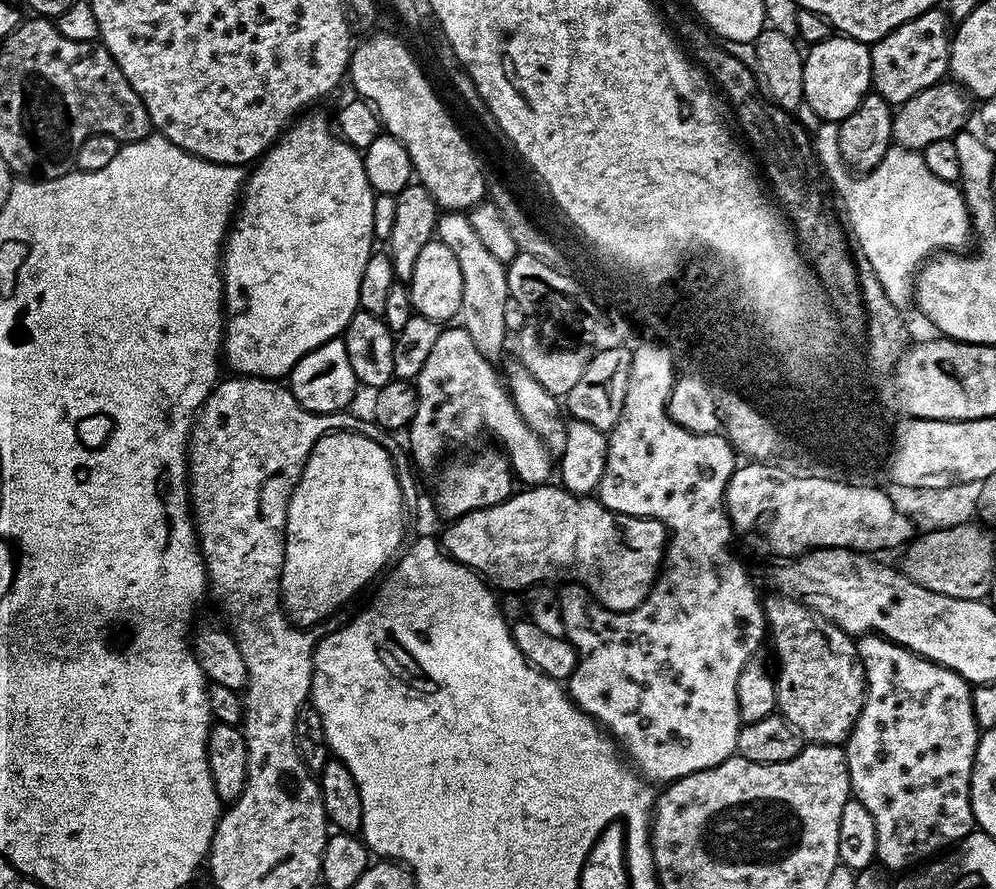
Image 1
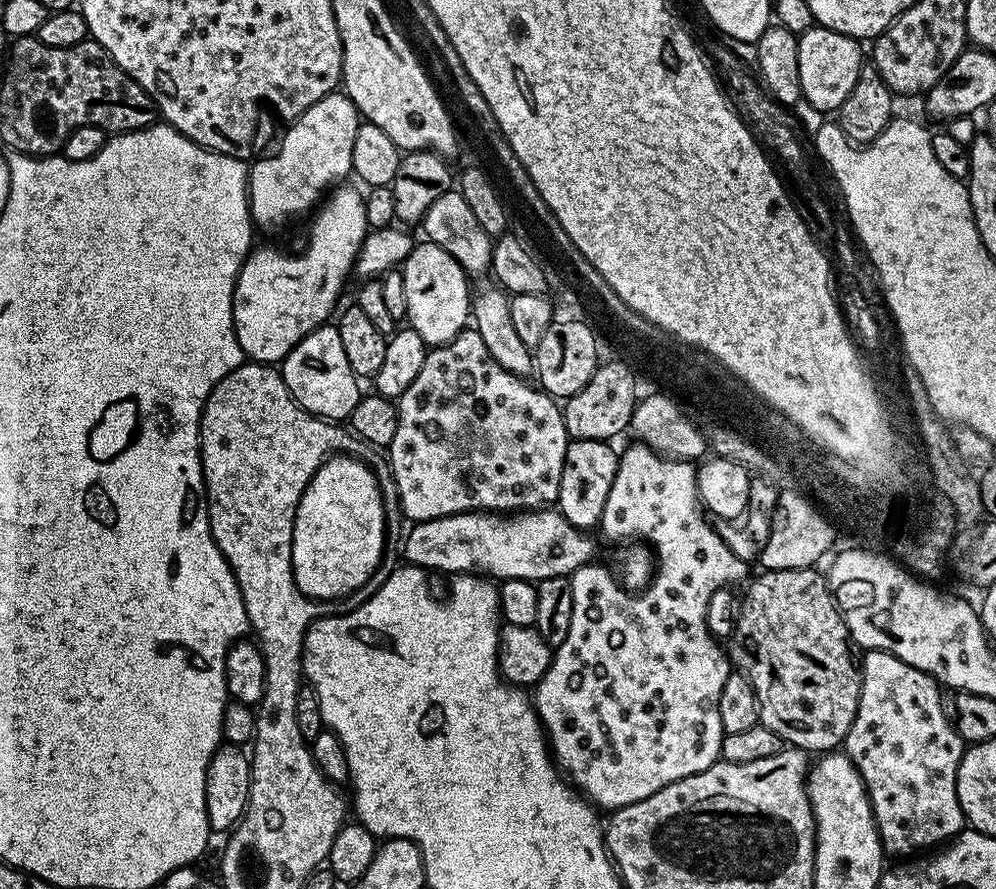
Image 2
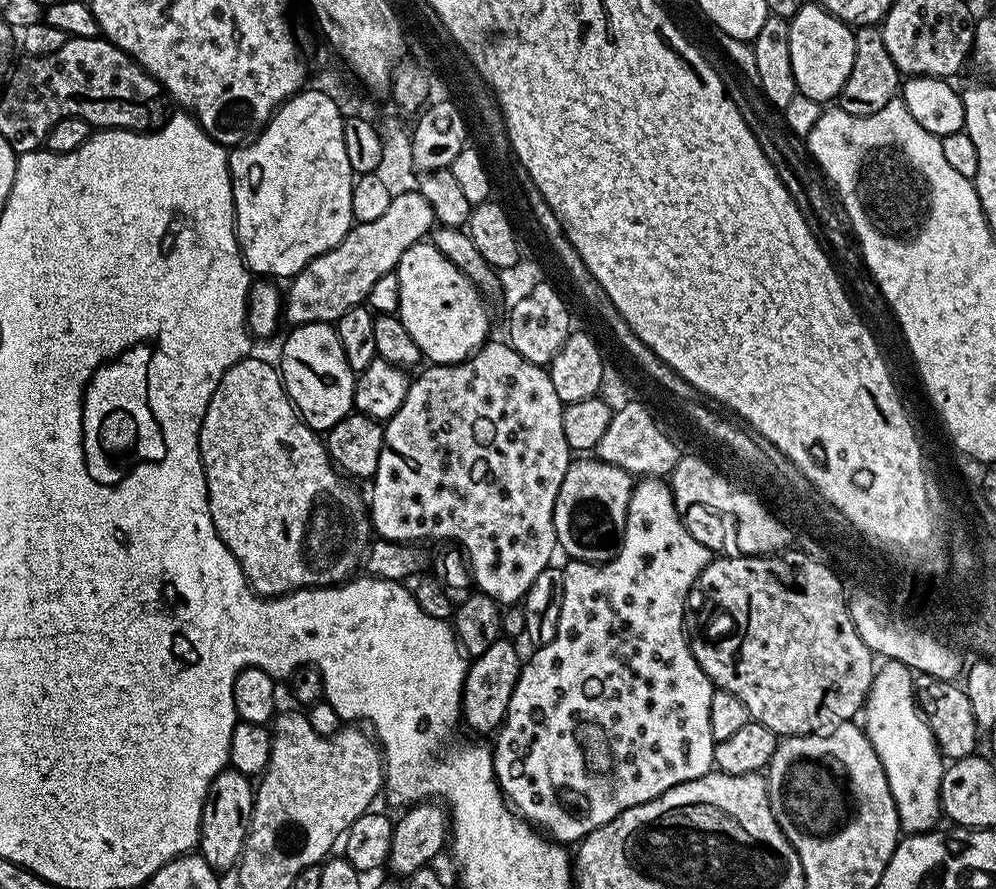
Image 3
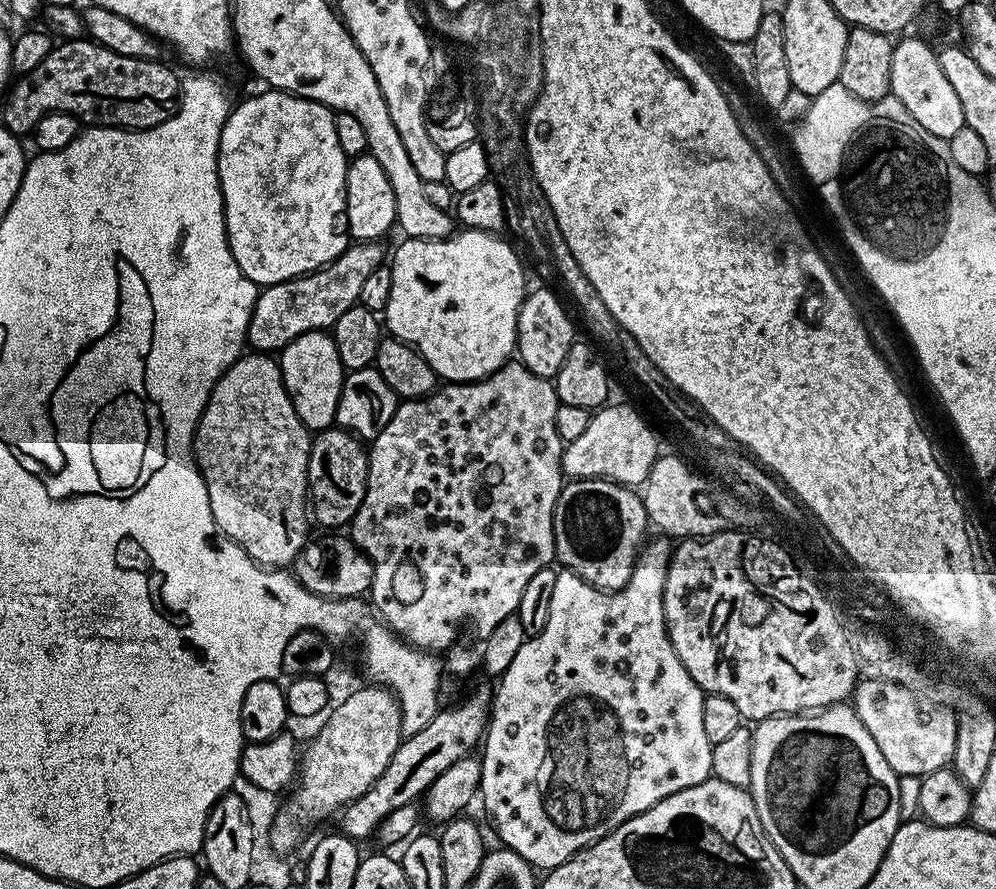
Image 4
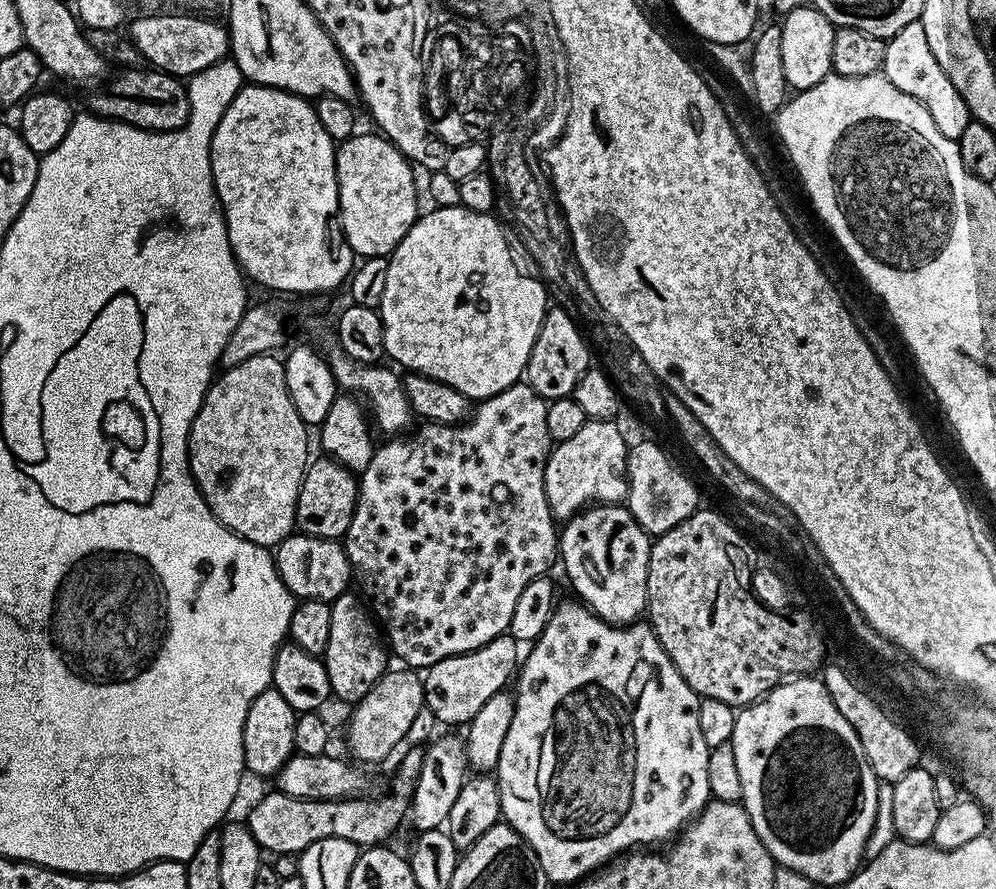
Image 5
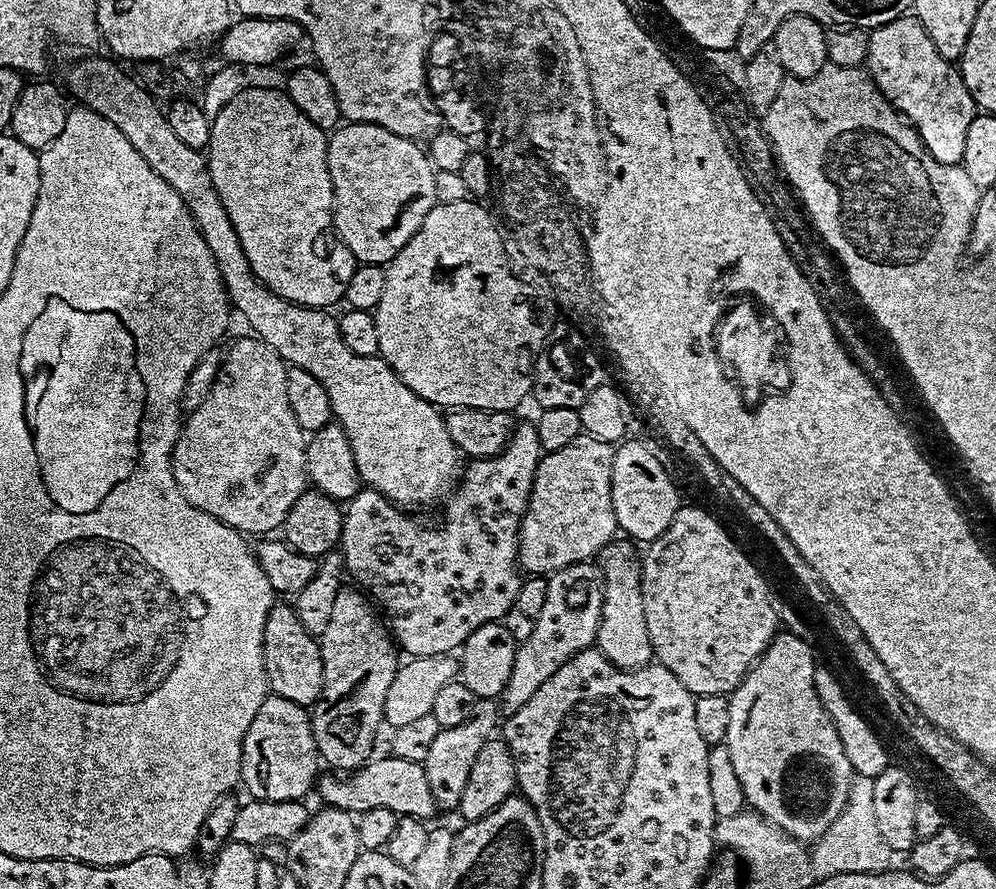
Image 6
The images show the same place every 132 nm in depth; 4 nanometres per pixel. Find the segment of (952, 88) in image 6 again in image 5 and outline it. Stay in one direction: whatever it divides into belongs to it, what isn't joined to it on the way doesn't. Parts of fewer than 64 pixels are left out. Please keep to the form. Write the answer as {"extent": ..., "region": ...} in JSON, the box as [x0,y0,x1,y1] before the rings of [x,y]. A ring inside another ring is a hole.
{"extent":[882,22,970,141],"region":[[[919,22],[902,26],[902,30],[898,30],[898,34],[894,34],[887,41],[882,71],[887,80],[894,82],[894,86],[902,90],[902,94],[918,98],[918,102],[922,102],[922,106],[930,110],[934,126],[938,126],[938,130],[942,130],[946,138],[959,141],[962,130],[966,130],[970,119],[968,107],[962,94],[954,90],[954,82],[950,82],[950,78],[946,78],[946,73],[942,71],[942,66],[938,66],[938,61],[934,59],[934,53],[930,51],[930,46],[926,42],[926,30],[922,30]]]}

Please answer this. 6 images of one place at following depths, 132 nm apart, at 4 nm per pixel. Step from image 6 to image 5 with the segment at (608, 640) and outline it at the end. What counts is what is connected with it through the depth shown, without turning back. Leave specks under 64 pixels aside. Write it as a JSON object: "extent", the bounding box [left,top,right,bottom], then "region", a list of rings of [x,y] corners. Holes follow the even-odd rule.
{"extent":[558,503,652,626],"region":[[[593,503],[580,509],[576,515],[563,521],[558,532],[558,560],[564,563],[564,572],[579,599],[608,624],[623,626],[637,623],[648,607],[648,563],[652,540],[649,533],[623,504]]]}

